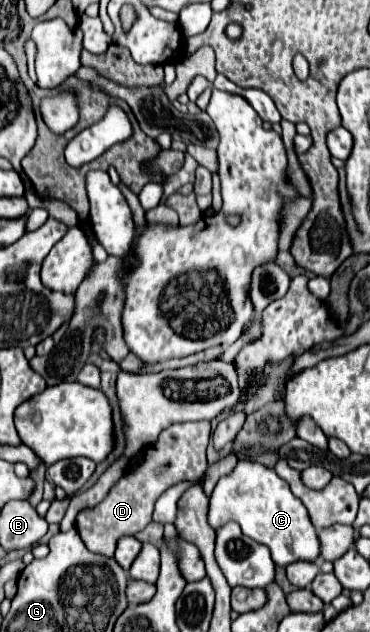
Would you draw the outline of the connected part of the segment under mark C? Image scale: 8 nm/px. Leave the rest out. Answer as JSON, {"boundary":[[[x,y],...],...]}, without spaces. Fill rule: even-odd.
{"boundary":[[[238,461],[234,471],[220,477],[208,505],[208,523],[218,529],[220,525],[236,521],[242,533],[270,549],[276,565],[290,565],[294,561],[316,561],[320,555],[318,531],[308,519],[306,507],[292,495],[288,483],[256,461]]]}

